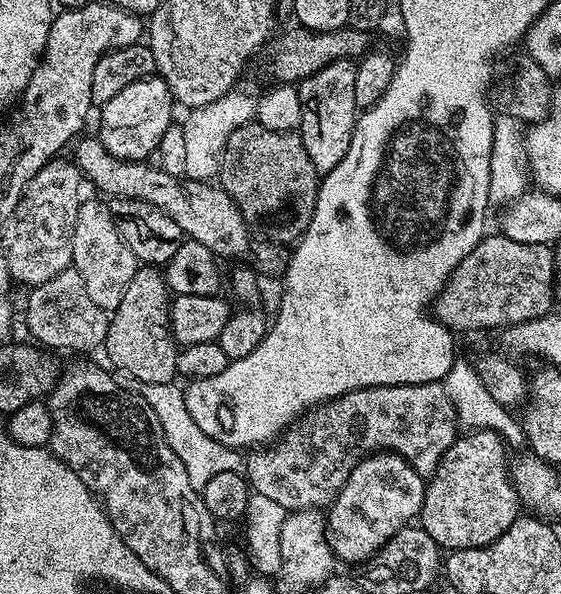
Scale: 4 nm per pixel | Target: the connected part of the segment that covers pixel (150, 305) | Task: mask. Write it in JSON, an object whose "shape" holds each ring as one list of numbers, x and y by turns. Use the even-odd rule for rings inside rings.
{"shape":[[150,264,139,265,128,292,124,292,124,300,120,300,118,307,110,314,104,351,110,357,109,365,115,371,123,370,131,374,135,383,164,384,175,381,179,347,170,331,171,301,170,285,166,283,165,273]]}

